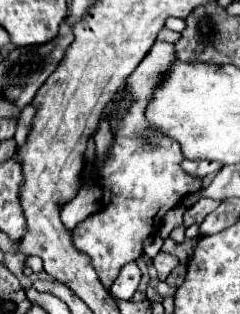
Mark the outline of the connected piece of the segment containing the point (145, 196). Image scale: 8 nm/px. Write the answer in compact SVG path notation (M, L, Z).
M156 41L142 63L130 73L126 87L132 87L136 103L124 117L124 123L120 123L120 131L114 135L112 149L102 169L99 184L103 190L104 207L74 227L74 245L82 253L90 255L104 287L112 285L124 263L134 261L144 253L144 241L158 233L162 217L178 205L180 199L198 191L202 185L200 179L192 179L192 175L184 175L184 171L180 171L180 161L184 157L172 139L160 139L160 135L144 135L144 131L140 131L140 127L144 127L144 99L148 99L148 91L152 91L156 75L160 75L172 59L176 59L174 45Z

